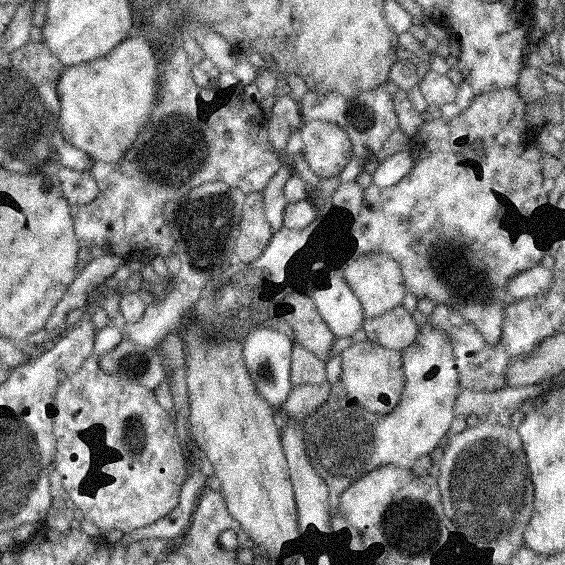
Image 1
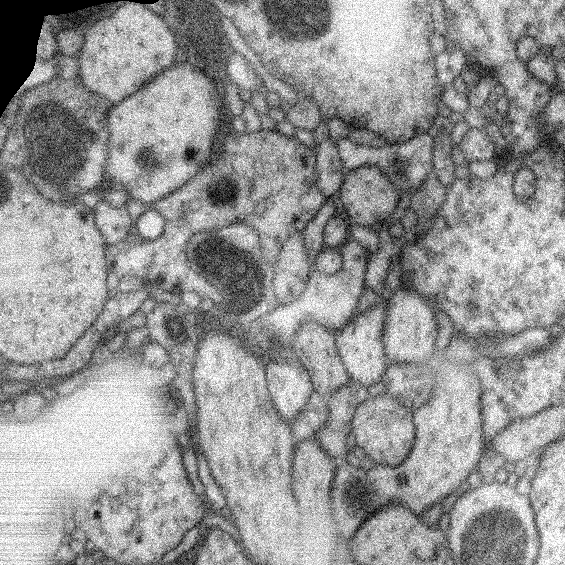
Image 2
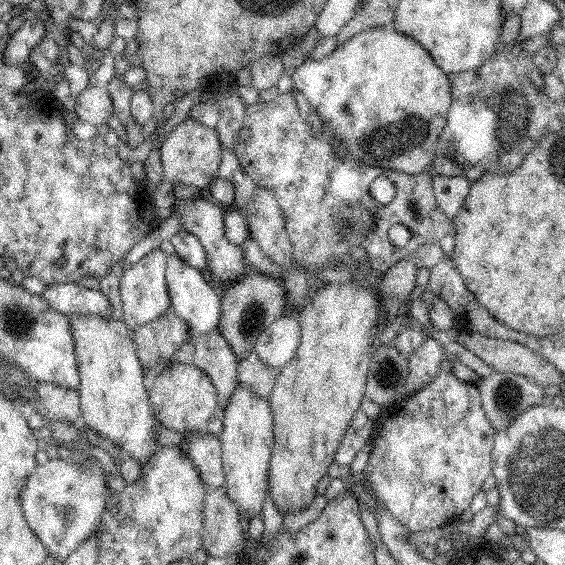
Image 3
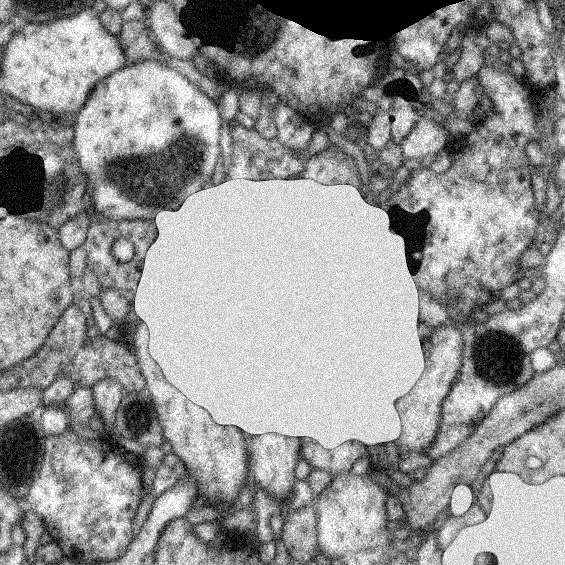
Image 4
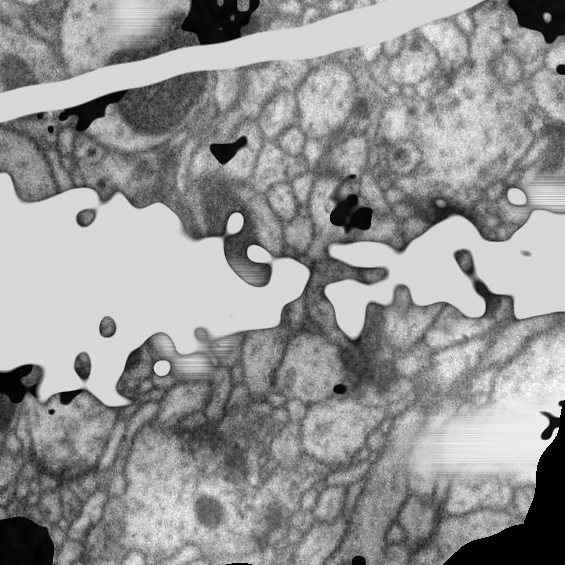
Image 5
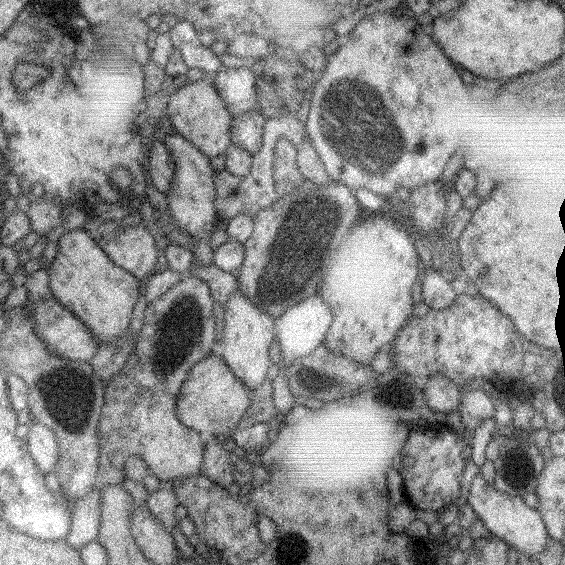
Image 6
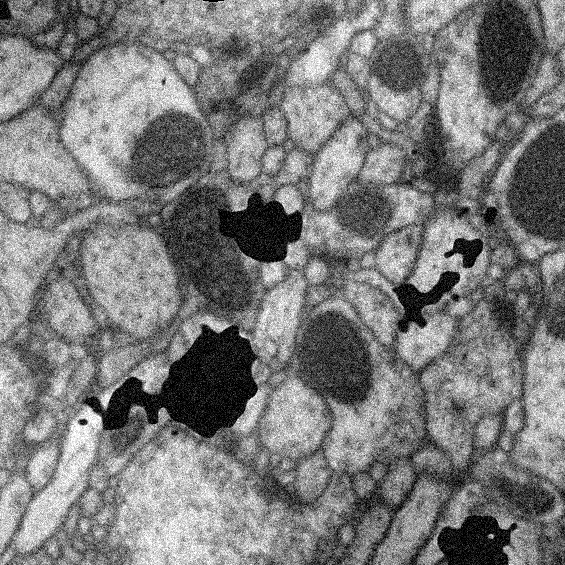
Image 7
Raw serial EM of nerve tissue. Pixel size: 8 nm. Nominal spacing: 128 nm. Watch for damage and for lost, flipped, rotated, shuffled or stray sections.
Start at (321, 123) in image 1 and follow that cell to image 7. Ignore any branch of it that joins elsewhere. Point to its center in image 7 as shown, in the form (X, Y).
(313, 113)

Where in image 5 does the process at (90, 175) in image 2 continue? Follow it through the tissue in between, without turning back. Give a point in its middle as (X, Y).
(18, 69)

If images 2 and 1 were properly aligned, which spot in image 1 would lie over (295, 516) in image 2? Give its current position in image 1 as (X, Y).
(281, 470)

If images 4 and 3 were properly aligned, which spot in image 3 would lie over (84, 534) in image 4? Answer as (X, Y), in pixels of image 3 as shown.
(442, 495)

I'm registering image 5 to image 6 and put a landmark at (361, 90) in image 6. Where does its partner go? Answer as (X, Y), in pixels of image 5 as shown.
(163, 25)

